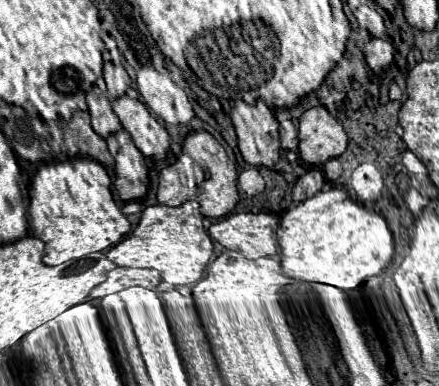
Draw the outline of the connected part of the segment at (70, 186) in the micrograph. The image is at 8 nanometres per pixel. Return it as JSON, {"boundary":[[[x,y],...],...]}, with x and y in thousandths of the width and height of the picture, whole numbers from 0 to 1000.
{"boundary":[[[171,407],[139,422],[93,427],[71,469],[66,510],[75,609],[103,630],[103,687],[139,687],[248,645],[298,598],[289,562],[257,521],[253,464],[239,433],[216,412]]]}

